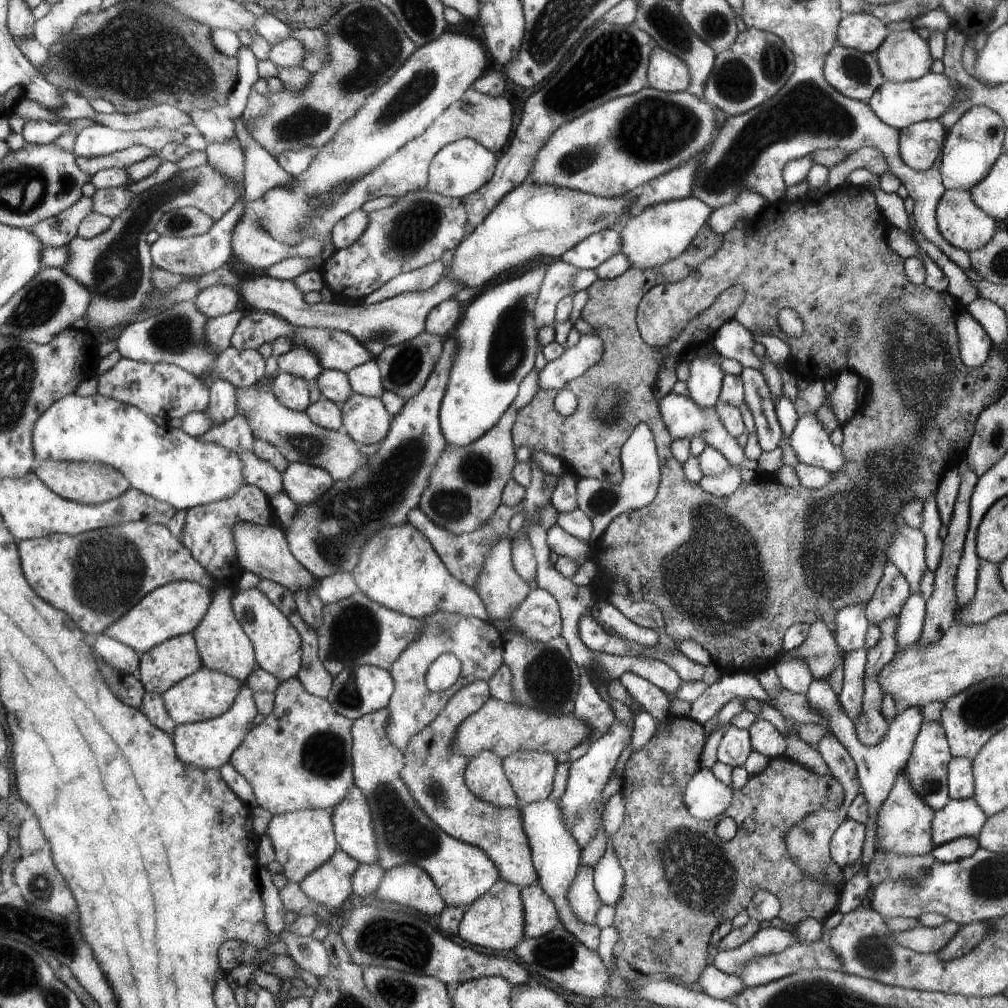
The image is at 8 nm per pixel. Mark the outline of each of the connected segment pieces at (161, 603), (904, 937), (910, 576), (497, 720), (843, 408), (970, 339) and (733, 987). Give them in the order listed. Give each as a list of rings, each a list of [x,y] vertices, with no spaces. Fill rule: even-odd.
[[[175,581],[151,591],[102,634],[137,649],[141,654],[170,638],[193,633],[212,606],[215,590],[193,581]]]
[[[946,920],[943,924],[936,927],[921,927],[893,932],[891,936],[895,942],[905,948],[909,948],[916,953],[935,953],[937,954],[960,930],[960,924],[955,921]]]
[[[899,523],[895,538],[884,550],[886,560],[899,568],[909,584],[910,594],[919,592],[920,578],[926,569],[923,561],[925,537],[919,529]],[[900,535],[900,537],[897,536]]]
[[[490,696],[474,713],[461,722],[455,739],[452,740],[452,750],[468,759],[479,755],[481,751],[491,751],[503,760],[504,755],[511,755],[518,749],[555,755],[571,751],[591,734],[592,729],[580,718],[574,717],[572,712],[566,715],[549,714],[514,705],[511,702],[503,703],[502,700]]]
[[[848,370],[841,371],[839,376],[833,378],[836,382],[833,390],[826,393],[827,406],[831,408],[838,422],[838,429],[841,429],[842,424],[846,423],[857,410],[855,399],[859,379],[855,373]]]
[[[963,309],[957,315],[955,328],[959,336],[959,354],[963,364],[971,368],[983,364],[993,346],[983,327]]]
[[[707,965],[694,985],[699,985],[701,992],[714,999],[729,1002],[746,987],[737,975],[728,975]]]

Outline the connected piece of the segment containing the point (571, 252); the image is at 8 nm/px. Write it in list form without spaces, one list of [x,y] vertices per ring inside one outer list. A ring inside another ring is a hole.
[[[618,227],[603,229],[587,236],[561,255],[561,261],[576,266],[578,269],[594,270],[604,260],[620,252],[623,238],[618,233]]]

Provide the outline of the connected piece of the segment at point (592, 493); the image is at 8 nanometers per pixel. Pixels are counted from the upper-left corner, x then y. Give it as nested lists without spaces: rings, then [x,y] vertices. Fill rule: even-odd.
[[[644,422],[636,424],[631,434],[623,441],[619,463],[621,464],[621,482],[617,484],[589,477],[580,477],[574,484],[578,509],[592,522],[589,544],[601,538],[609,522],[618,514],[626,510],[637,510],[649,504],[655,496],[660,479],[659,461],[652,432]]]

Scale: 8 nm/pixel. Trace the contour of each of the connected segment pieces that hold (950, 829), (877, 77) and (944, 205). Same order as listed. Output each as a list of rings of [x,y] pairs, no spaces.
[[[973,797],[953,799],[932,818],[932,844],[948,843],[957,837],[975,837],[987,822],[984,811]]]
[[[837,44],[825,55],[824,77],[837,92],[866,103],[885,82],[879,60],[873,53],[862,53]]]
[[[945,189],[938,200],[934,217],[941,236],[950,245],[966,253],[984,247],[995,234],[995,222],[993,222],[992,217],[976,205],[969,191]]]

